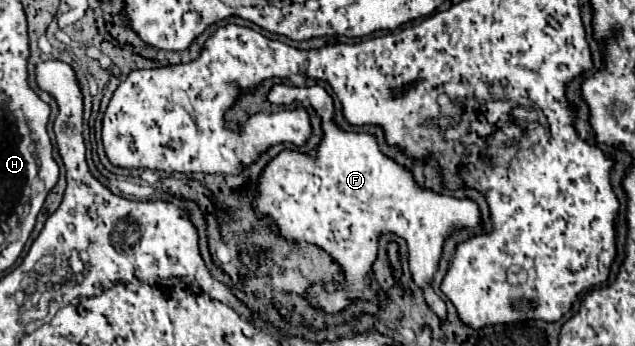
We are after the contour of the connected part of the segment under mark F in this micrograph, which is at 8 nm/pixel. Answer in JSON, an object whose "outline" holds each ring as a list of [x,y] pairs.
{"outline":[[[274,84],[270,88],[266,100],[270,104],[278,104],[278,106],[292,104],[292,102],[308,102],[322,120],[322,138],[310,154],[304,154],[298,150],[282,150],[276,158],[272,158],[266,164],[266,168],[256,178],[248,180],[248,188],[246,188],[246,184],[242,188],[238,188],[238,192],[252,196],[252,208],[258,218],[272,218],[272,228],[276,232],[280,232],[280,236],[284,236],[288,242],[316,244],[320,250],[324,250],[332,258],[334,264],[338,264],[342,268],[342,276],[344,276],[342,286],[328,288],[326,284],[316,282],[316,284],[310,284],[302,292],[302,296],[308,300],[308,304],[312,308],[324,310],[326,314],[338,314],[346,306],[350,306],[350,302],[354,302],[354,300],[380,300],[380,298],[384,298],[384,290],[378,286],[372,286],[368,282],[368,278],[372,276],[372,264],[378,258],[380,236],[394,234],[398,238],[404,238],[408,244],[408,268],[410,268],[414,284],[422,290],[428,308],[440,318],[440,322],[446,322],[446,316],[448,316],[446,304],[432,290],[430,282],[432,282],[434,272],[438,270],[444,240],[452,232],[462,230],[462,228],[482,228],[478,204],[470,198],[452,198],[452,196],[436,194],[430,188],[424,190],[414,180],[414,176],[408,168],[400,166],[398,162],[390,160],[388,156],[384,156],[380,152],[374,134],[340,130],[334,124],[332,96],[318,84],[316,86],[302,86],[302,88],[288,86],[288,84]]]}

